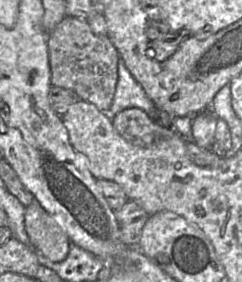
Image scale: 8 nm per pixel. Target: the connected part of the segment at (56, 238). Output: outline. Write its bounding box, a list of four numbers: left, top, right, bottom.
[25,199,70,262]

